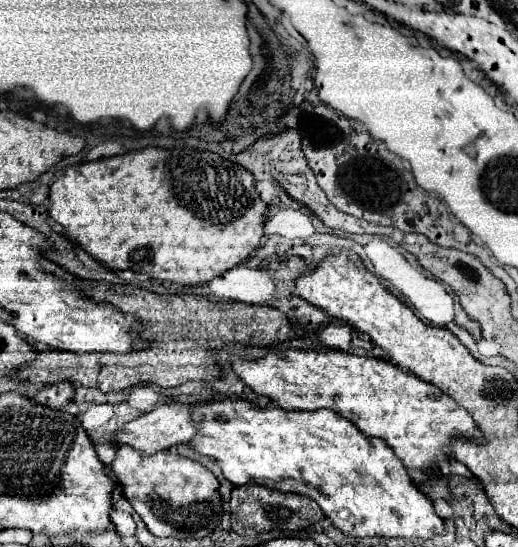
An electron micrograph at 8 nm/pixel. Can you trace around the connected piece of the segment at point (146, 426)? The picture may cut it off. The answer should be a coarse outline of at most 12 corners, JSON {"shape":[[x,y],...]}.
{"shape":[[159,404],[115,430],[151,456],[195,436],[189,404]]}

